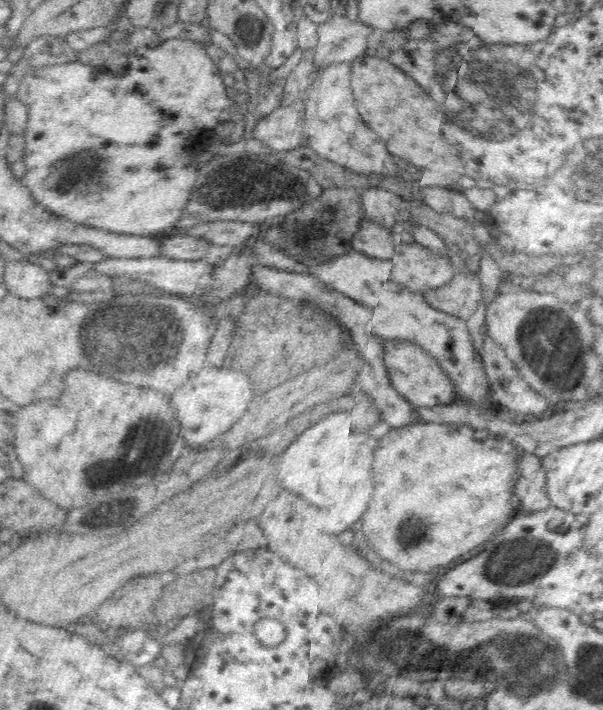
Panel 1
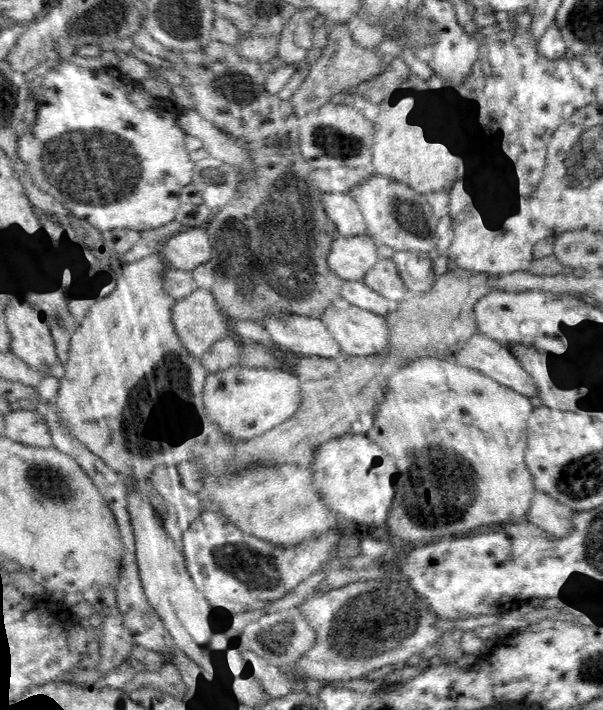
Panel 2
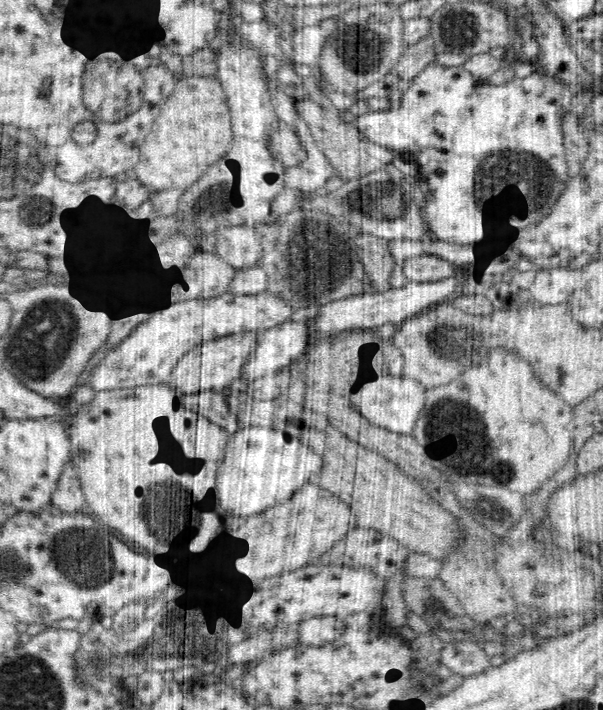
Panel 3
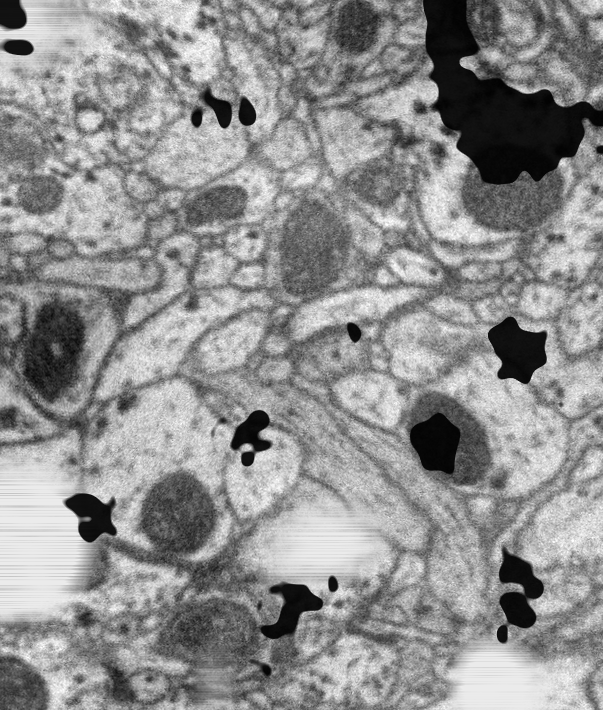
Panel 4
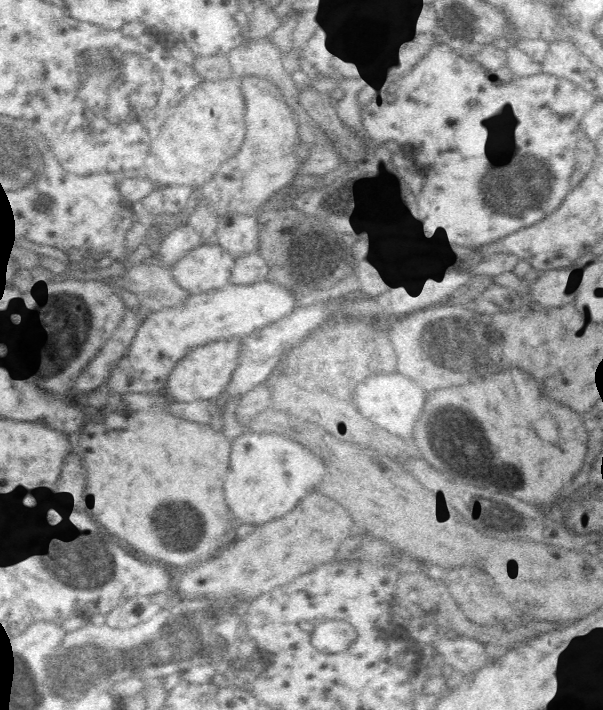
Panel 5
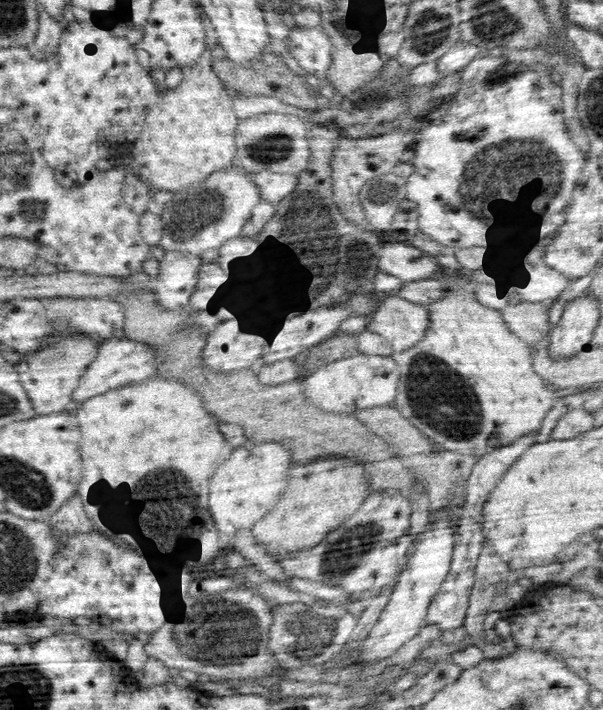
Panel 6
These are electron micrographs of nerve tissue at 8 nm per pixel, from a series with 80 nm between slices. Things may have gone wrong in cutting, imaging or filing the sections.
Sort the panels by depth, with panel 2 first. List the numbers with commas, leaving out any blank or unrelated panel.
2, 6, 4, 3, 5, 1

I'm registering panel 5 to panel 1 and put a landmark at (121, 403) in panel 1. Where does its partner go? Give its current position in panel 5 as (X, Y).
(482, 409)

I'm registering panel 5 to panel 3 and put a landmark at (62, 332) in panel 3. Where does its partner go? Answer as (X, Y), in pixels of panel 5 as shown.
(69, 330)

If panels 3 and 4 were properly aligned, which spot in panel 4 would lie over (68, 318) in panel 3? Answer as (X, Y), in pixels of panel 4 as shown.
(79, 318)

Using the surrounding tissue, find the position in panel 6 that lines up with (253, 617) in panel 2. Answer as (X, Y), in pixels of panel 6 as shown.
(342, 607)

